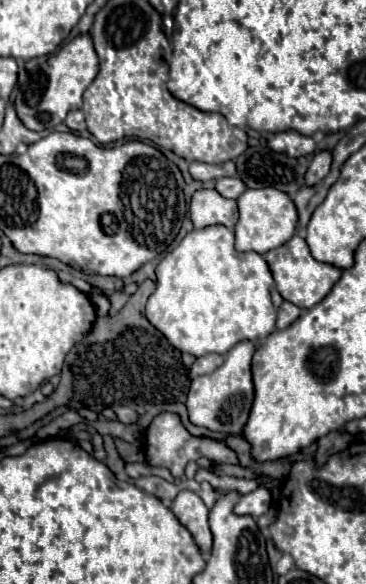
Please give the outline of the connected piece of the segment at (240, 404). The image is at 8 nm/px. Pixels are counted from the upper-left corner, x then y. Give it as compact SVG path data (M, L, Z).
M241 341L225 355L225 363L219 369L191 381L185 405L189 421L193 425L205 427L215 433L239 433L243 429L253 403L253 379L251 379L253 353L255 345L251 341Z

